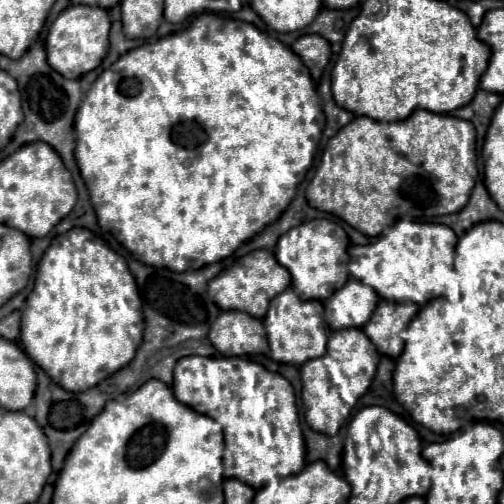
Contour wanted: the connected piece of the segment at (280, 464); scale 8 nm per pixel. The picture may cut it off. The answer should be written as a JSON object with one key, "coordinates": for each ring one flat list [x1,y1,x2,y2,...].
{"coordinates":[[192,355,177,361,173,383,167,387,177,401,189,405,195,413,213,417,221,425,223,482,235,478,259,489,271,479,299,473,305,467,305,441,297,417,296,395,291,383,279,373,267,371,245,357]]}

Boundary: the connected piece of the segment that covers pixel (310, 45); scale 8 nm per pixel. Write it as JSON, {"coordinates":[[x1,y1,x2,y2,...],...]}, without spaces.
{"coordinates":[[303,35,291,45,291,49,301,57,305,67,311,71,311,77,319,81,323,69,329,63,329,55,331,55,329,41,323,39,321,35]]}

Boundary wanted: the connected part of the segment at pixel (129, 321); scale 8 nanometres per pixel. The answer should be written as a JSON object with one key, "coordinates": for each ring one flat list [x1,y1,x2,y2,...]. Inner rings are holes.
{"coordinates":[[81,227,51,241,37,265,35,287,21,315,25,353,69,393,91,389,123,369,143,339,141,296,125,259]]}

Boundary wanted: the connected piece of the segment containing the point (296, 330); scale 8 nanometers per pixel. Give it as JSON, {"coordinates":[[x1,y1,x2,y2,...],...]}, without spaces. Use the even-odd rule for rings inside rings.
{"coordinates":[[285,289,281,295,277,295,269,311,263,319,263,325,267,329,267,341,271,347,271,359,277,363,287,365,303,365,309,359,317,359,325,355,325,345,329,331,323,323,323,305,321,301,301,301,293,289]]}

